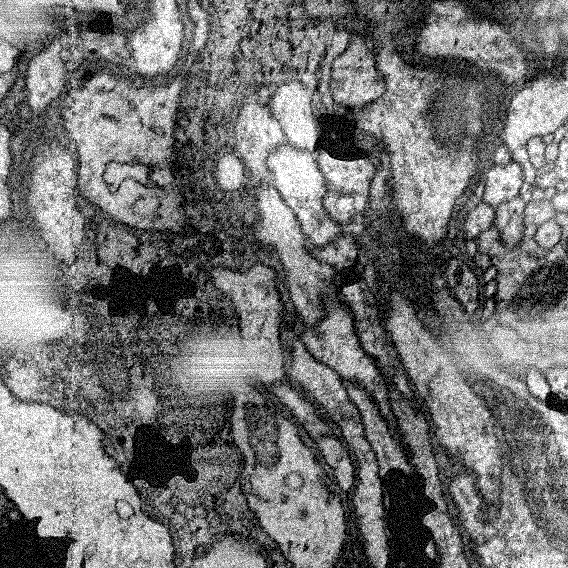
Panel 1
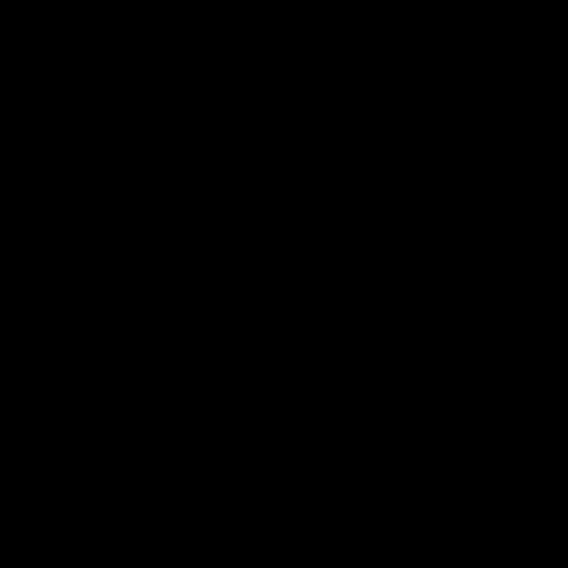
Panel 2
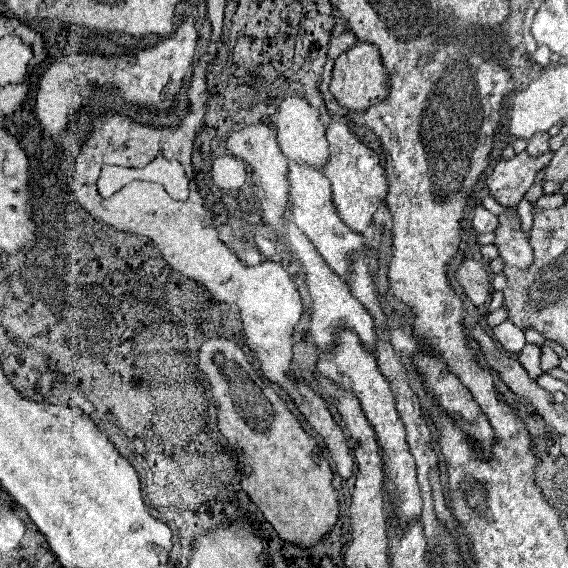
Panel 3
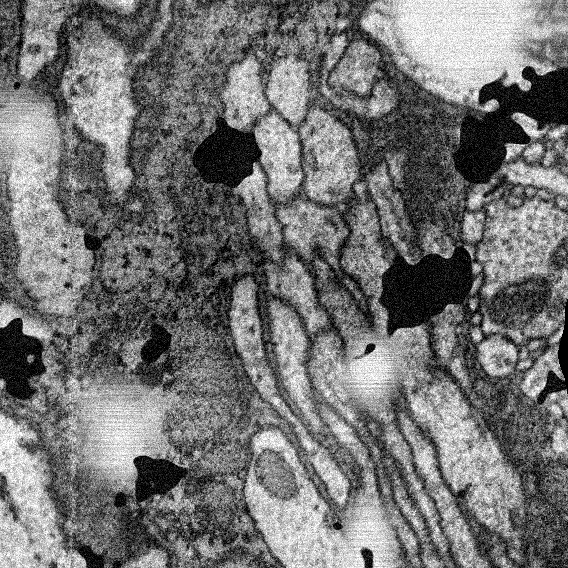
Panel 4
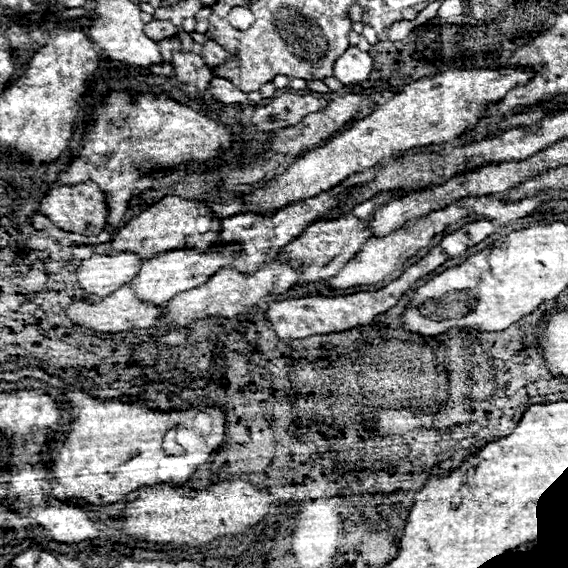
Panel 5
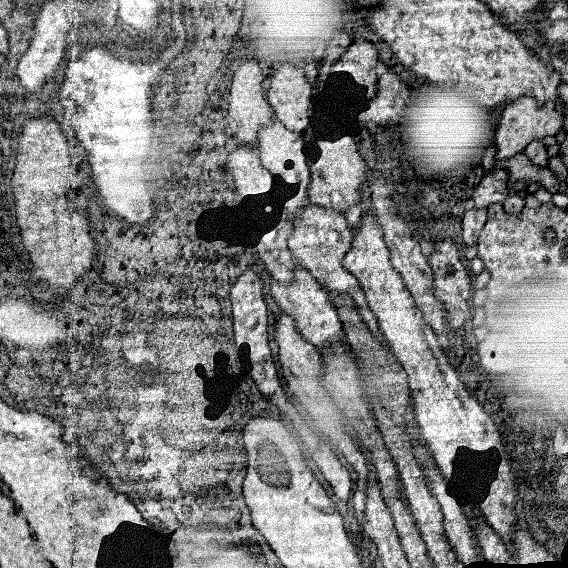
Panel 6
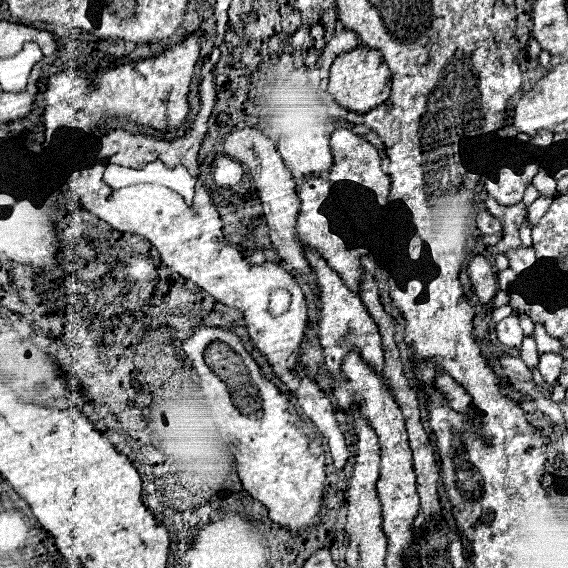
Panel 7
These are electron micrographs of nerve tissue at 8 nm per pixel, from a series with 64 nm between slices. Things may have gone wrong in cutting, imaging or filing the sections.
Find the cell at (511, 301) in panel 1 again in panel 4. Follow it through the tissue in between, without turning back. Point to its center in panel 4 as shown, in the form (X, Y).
(540, 267)

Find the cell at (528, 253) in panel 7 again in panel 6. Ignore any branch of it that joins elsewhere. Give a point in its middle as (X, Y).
(513, 205)

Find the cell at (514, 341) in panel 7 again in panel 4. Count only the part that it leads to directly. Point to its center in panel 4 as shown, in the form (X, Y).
(497, 354)

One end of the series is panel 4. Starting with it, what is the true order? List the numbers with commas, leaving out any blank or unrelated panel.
4, 6, 5, 1, 3, 7

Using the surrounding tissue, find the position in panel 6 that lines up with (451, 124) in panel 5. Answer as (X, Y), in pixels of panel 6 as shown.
(448, 447)

